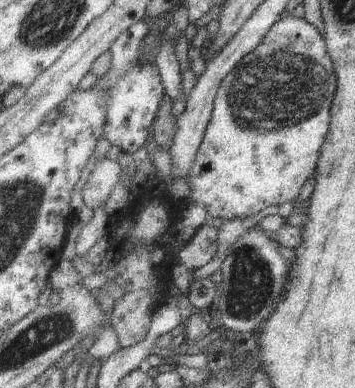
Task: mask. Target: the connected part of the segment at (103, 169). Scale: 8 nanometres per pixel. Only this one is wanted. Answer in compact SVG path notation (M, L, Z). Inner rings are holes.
M104 158L96 162L82 191L86 206L96 209L108 201L114 187L120 183L122 167L117 161Z

